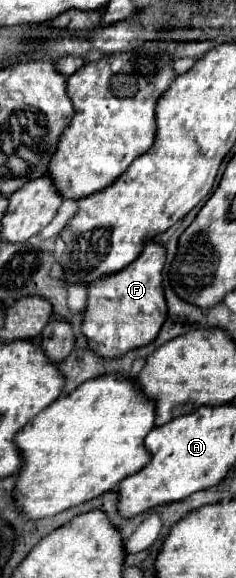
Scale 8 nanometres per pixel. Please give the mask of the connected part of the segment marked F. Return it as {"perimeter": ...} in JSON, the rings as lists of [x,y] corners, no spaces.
{"perimeter":[[[149,242],[133,266],[89,286],[81,334],[87,338],[87,346],[93,354],[101,358],[119,358],[129,350],[141,348],[155,340],[167,314],[161,286],[163,264],[165,248],[161,244]]]}

